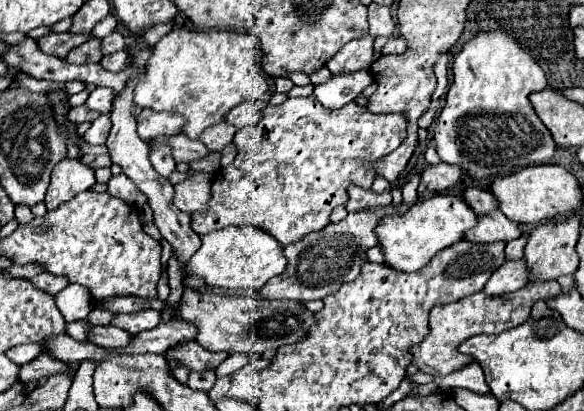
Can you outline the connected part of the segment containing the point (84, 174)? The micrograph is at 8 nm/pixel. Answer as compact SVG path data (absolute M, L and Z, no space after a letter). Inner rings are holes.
M64 158L52 170L52 180L44 202L48 210L54 210L76 194L88 190L94 182L94 170L90 166L82 164L80 158Z

